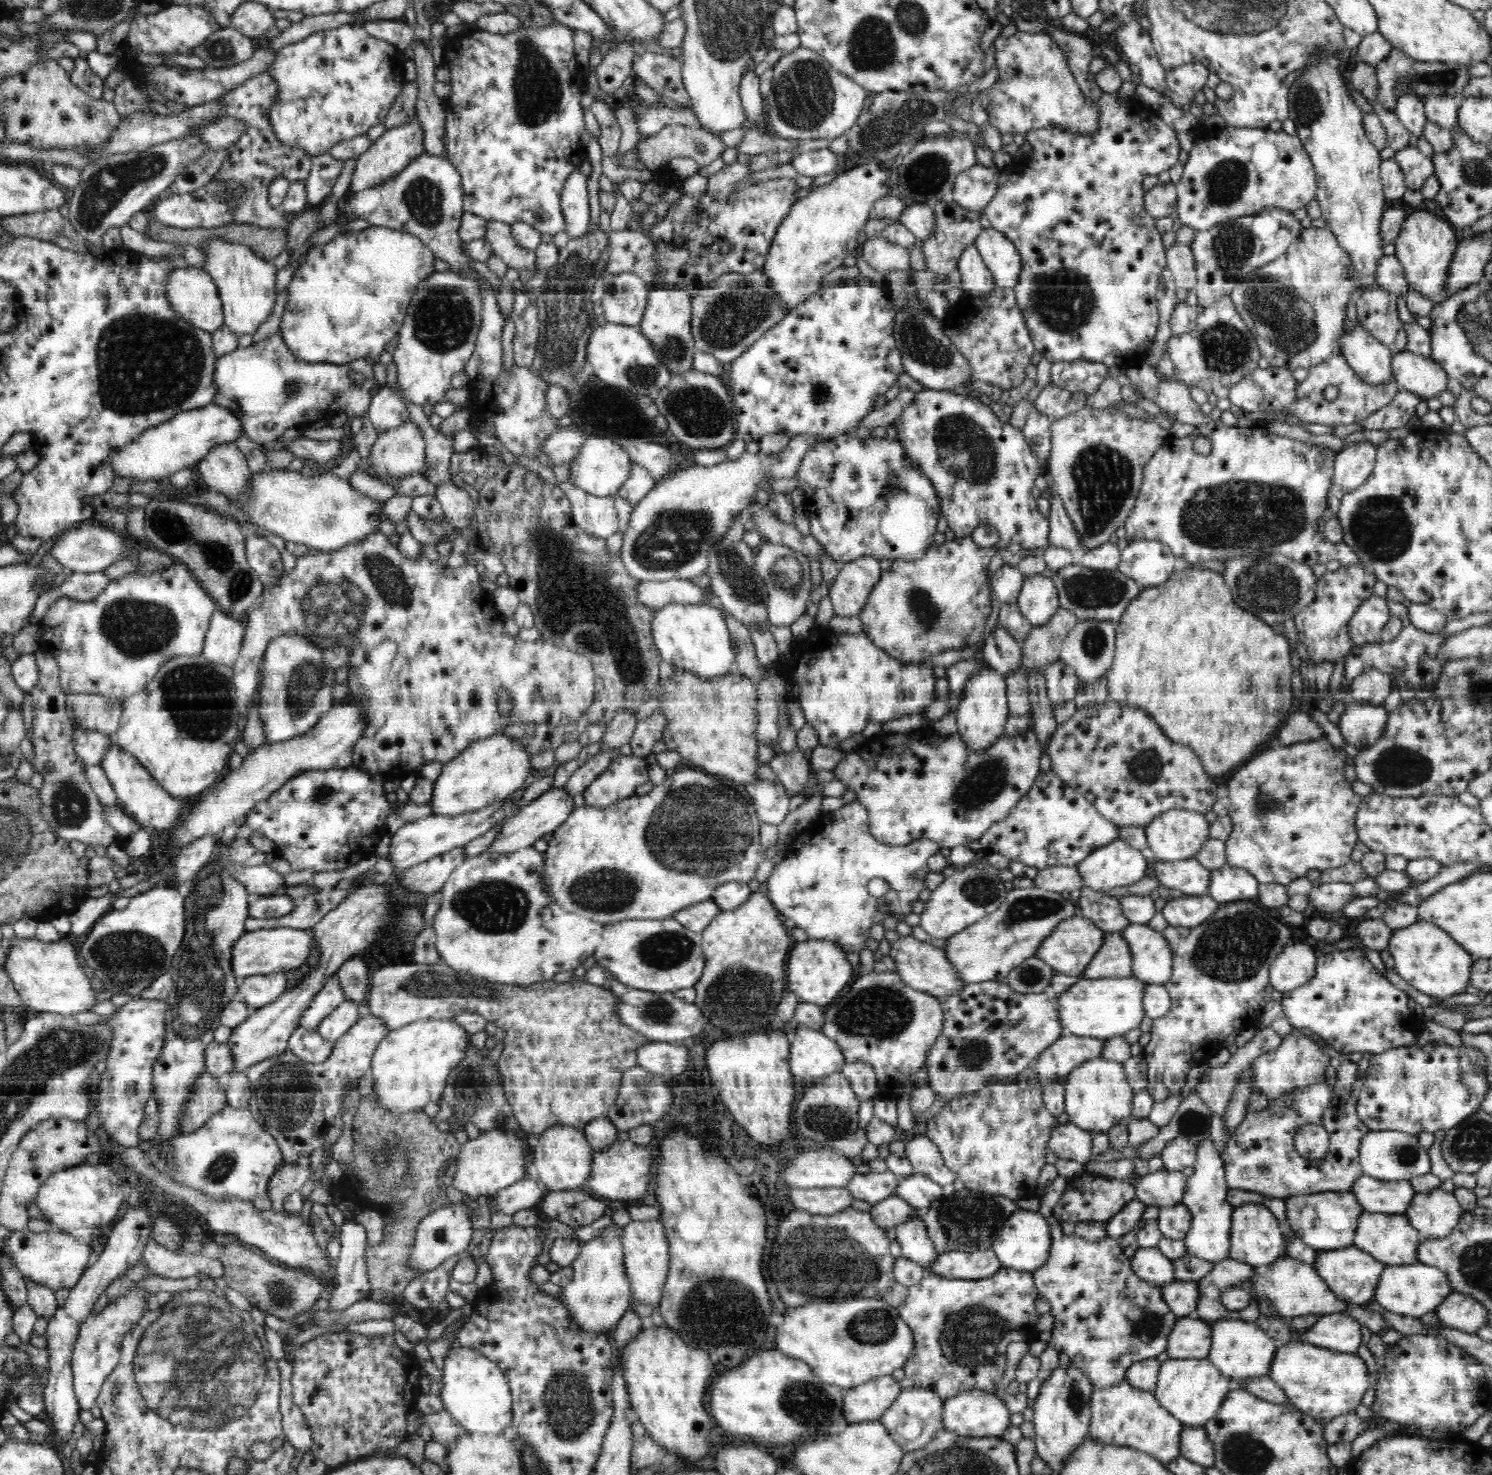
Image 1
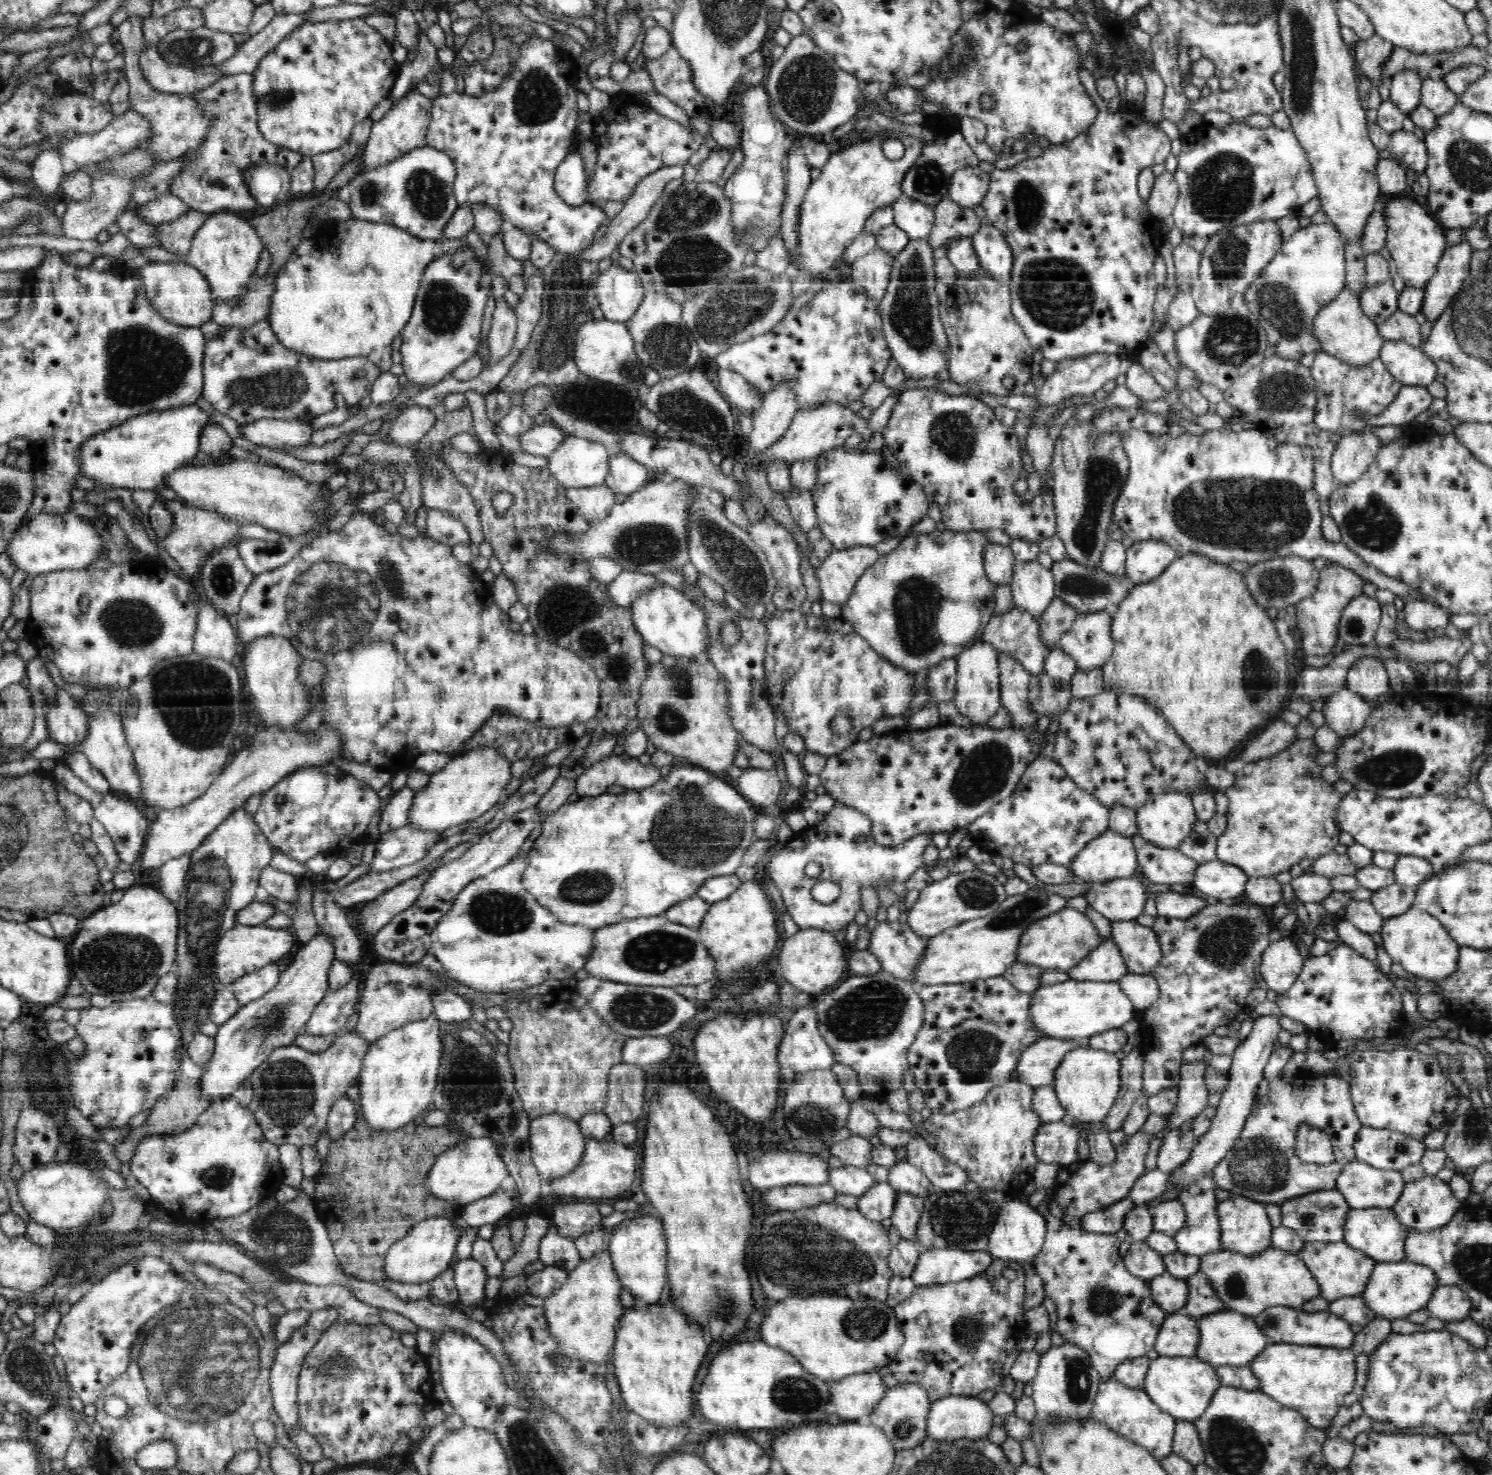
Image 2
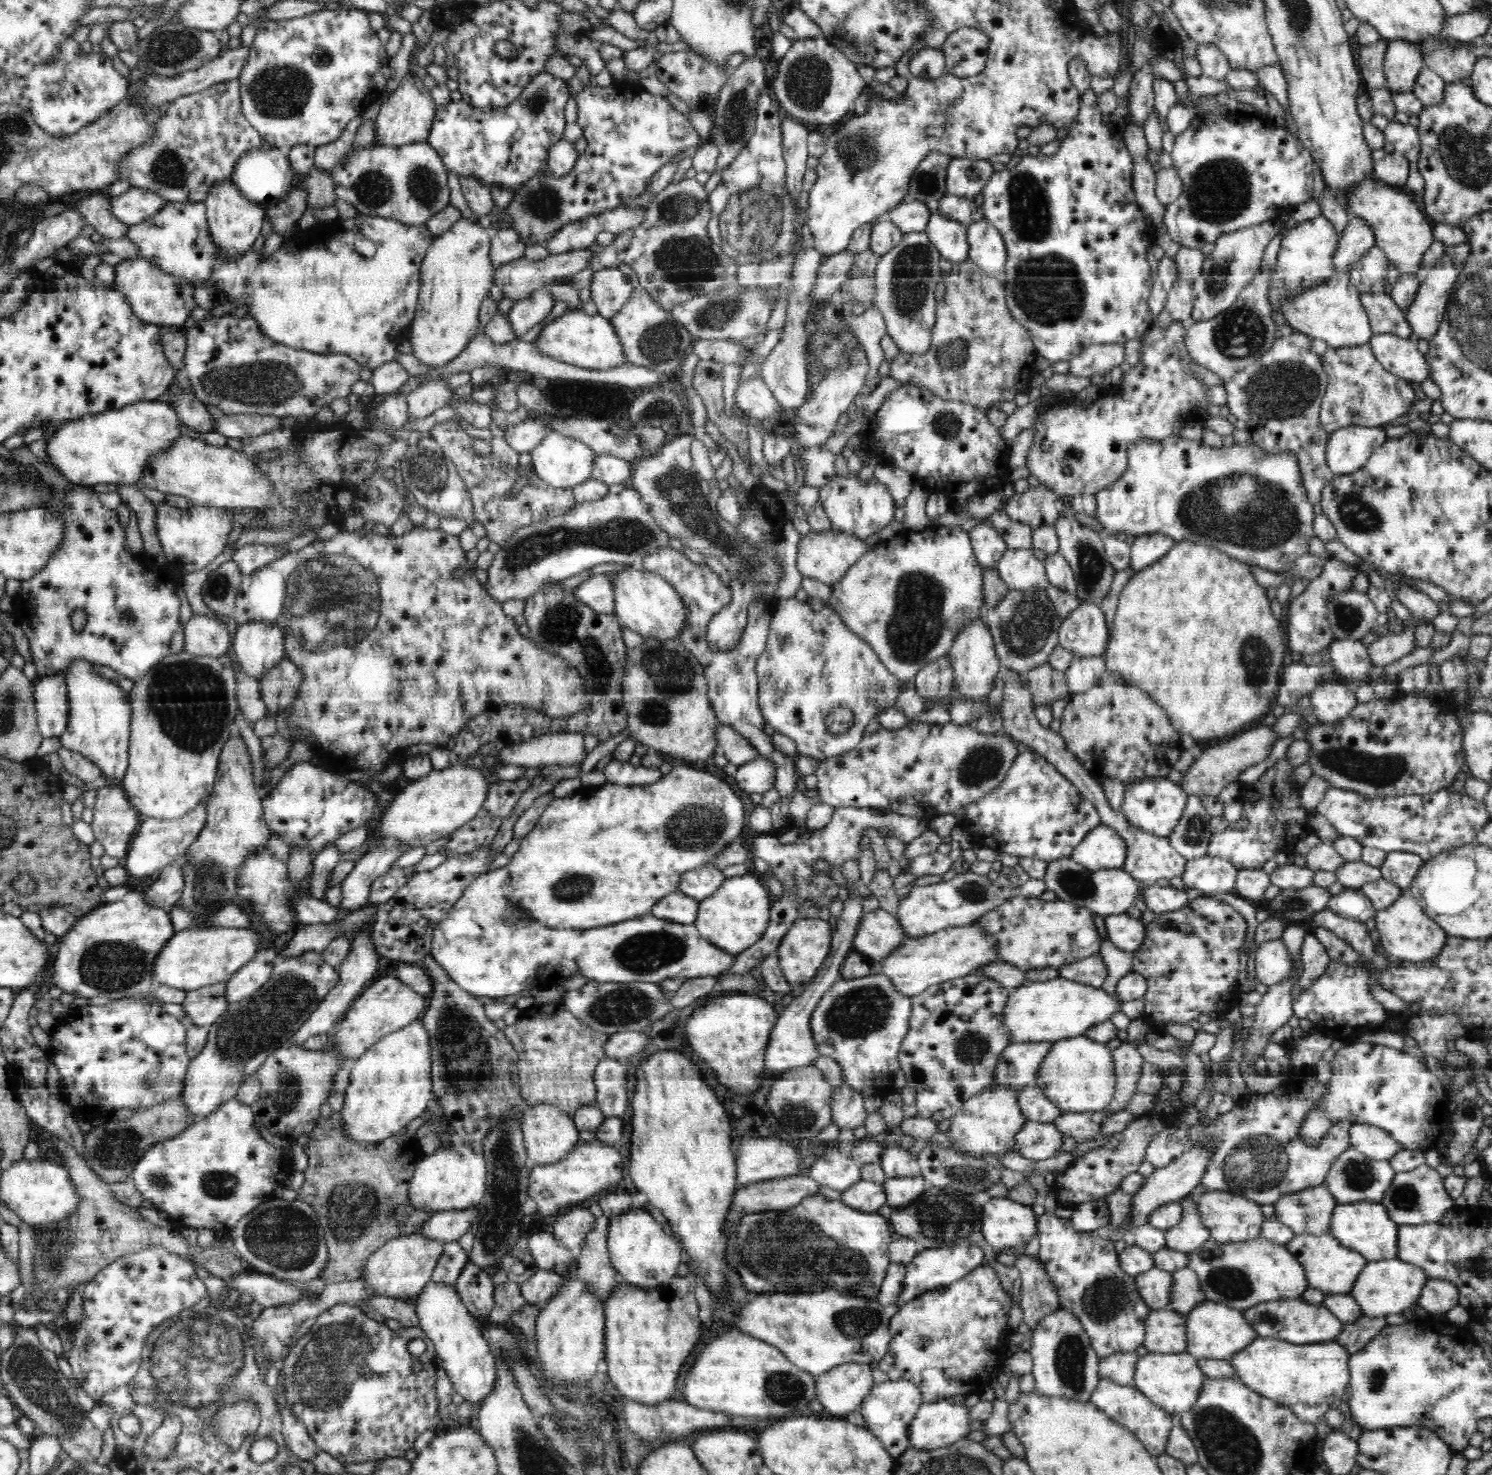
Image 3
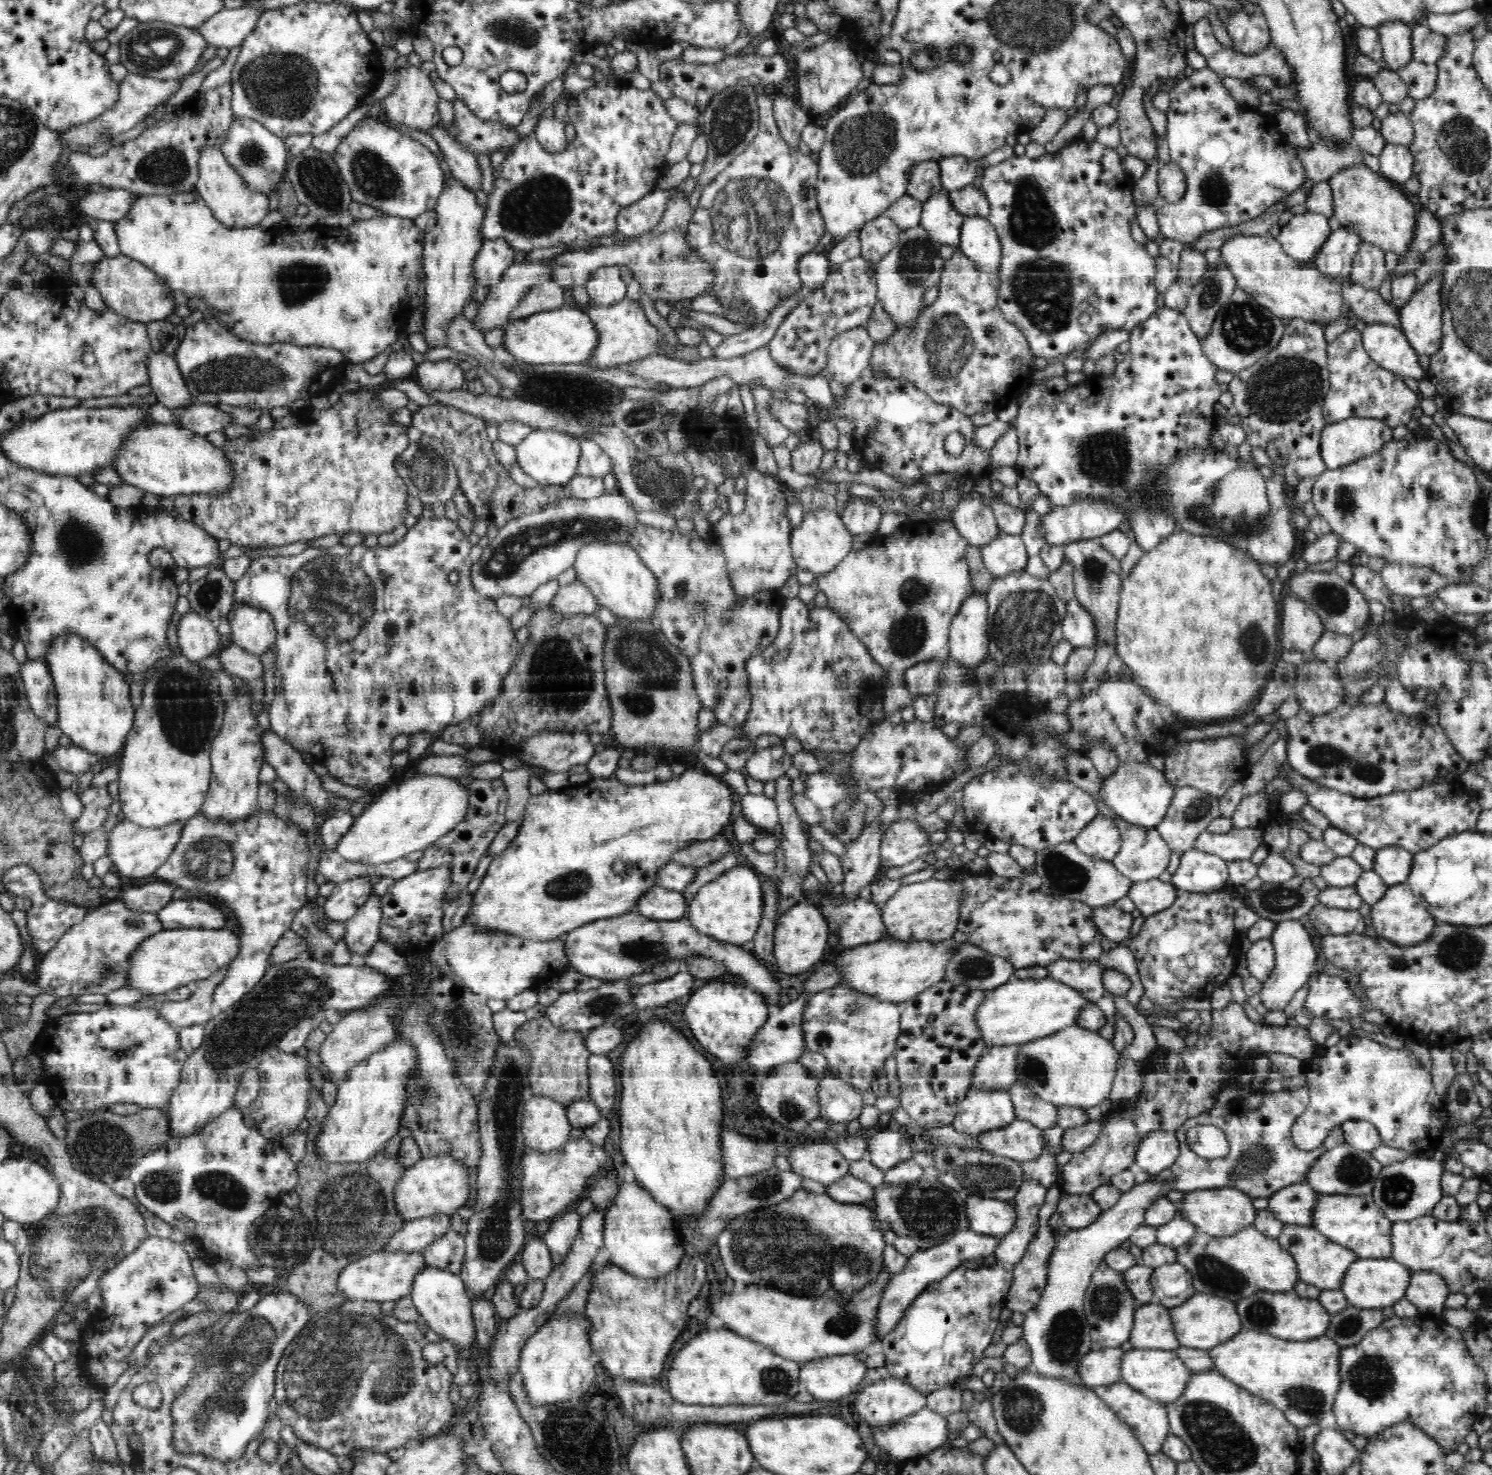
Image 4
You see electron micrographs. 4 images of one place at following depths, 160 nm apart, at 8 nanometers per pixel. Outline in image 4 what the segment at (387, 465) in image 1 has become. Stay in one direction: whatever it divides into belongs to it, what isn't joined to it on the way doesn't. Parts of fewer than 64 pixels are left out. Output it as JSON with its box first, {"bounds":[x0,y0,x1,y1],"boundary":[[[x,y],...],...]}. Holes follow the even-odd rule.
{"bounds":[414,358,467,394],"boundary":[[[444,358],[438,362],[422,362],[416,368],[414,378],[427,394],[435,390],[462,389],[467,382],[465,372],[460,368],[460,360]]]}

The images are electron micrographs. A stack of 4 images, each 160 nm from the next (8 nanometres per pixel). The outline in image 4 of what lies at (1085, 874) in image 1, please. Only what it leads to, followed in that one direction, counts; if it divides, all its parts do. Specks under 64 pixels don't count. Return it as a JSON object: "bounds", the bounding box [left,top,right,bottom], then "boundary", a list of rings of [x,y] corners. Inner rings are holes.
{"bounds":[1073,813,1122,861],"boundary":[[[1098,813],[1073,842],[1090,859],[1110,861],[1122,848],[1121,832],[1112,819]]]}

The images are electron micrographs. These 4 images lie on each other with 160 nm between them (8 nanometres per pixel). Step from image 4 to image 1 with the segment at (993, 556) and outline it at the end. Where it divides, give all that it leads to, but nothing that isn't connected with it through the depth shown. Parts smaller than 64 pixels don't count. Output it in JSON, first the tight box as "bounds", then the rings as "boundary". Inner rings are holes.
{"bounds":[1016,574,1060,626],"boundary":[[[1041,574],[1024,579],[1016,603],[1032,626],[1042,626],[1060,608],[1054,581]]]}

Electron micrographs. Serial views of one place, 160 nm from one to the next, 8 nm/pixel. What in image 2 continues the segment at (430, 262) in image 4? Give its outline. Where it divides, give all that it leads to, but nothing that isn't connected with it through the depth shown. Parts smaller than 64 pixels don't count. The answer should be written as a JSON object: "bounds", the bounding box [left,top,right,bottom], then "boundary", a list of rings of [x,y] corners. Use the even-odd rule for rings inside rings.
{"bounds":[397,248,492,389],"boundary":[[[473,248],[456,250],[454,256],[440,256],[438,260],[430,264],[422,275],[419,292],[410,320],[402,329],[397,349],[403,357],[402,367],[404,375],[416,386],[423,389],[434,386],[456,370],[461,364],[473,356],[480,345],[480,326],[484,318],[484,310],[488,302],[492,287],[492,274],[489,266],[475,256]]]}

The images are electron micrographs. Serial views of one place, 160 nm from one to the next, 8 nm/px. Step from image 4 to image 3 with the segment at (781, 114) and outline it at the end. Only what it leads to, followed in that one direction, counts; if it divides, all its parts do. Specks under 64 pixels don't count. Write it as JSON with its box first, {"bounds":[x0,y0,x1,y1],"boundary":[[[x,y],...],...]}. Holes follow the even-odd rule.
{"bounds":[781,117,809,207],"boundary":[[[783,117],[781,131],[783,134],[783,157],[786,165],[788,194],[792,202],[797,203],[801,198],[801,203],[798,206],[806,207],[806,205],[802,205],[804,200],[807,200],[807,192],[802,190],[802,180],[804,180],[804,172],[807,169],[806,160],[809,156],[806,145],[806,137],[809,132],[804,127],[804,123],[800,123],[792,117]]]}

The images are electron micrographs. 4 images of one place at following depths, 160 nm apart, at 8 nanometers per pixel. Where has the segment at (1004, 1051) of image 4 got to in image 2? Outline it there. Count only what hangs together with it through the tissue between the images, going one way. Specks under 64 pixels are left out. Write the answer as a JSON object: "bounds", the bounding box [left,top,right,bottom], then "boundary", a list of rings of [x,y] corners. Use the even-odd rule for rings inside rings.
{"bounds":[1015,1037,1088,1087],"boundary":[[[1040,1037],[1020,1053],[1015,1068],[1018,1080],[1033,1087],[1052,1085],[1056,1068],[1064,1055],[1077,1046],[1088,1044],[1088,1038]]]}

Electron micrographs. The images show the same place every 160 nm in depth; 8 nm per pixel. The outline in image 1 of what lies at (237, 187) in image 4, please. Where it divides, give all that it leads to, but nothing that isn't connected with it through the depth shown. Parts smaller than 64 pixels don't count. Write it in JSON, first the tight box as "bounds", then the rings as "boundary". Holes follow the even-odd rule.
{"bounds":[200,238,277,336],"boundary":[[[212,238],[200,250],[206,255],[206,264],[201,270],[208,273],[216,282],[223,305],[225,323],[236,336],[254,333],[272,314],[276,304],[277,268],[273,263],[256,257],[256,254],[246,246],[225,242],[222,238]]]}

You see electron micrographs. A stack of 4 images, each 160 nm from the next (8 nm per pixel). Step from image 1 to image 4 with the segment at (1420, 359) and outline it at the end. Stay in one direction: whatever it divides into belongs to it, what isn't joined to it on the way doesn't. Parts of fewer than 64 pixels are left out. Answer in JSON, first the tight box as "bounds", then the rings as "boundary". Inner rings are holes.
{"bounds":[1361,323,1426,381],"boundary":[[[1368,323],[1361,330],[1361,341],[1368,356],[1379,367],[1416,381],[1426,378],[1418,355],[1401,328],[1386,323]]]}

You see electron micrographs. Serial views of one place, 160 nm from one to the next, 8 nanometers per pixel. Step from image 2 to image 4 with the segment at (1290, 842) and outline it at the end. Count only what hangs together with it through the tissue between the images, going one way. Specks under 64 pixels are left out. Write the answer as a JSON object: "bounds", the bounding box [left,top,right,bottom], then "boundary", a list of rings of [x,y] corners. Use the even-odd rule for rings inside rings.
{"bounds":[1194,827,1264,861],"boundary":[[[1259,827],[1236,828],[1213,836],[1210,830],[1201,832],[1194,848],[1201,852],[1220,856],[1226,861],[1250,859],[1259,846],[1264,845],[1264,835]]]}

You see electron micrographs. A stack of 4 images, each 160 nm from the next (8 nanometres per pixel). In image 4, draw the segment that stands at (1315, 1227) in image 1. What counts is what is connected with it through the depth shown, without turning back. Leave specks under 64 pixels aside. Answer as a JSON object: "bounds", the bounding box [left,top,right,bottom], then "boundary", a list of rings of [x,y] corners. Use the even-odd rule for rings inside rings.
{"bounds":[1268,1183,1319,1226],"boundary":[[[1307,1183],[1292,1184],[1268,1198],[1268,1207],[1284,1224],[1311,1226],[1319,1194]]]}

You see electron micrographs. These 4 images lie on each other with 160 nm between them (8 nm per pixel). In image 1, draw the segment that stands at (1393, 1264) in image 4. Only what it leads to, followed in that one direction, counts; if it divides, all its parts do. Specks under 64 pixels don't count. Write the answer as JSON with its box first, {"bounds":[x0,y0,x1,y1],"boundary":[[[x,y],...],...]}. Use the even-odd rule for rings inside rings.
{"bounds":[1374,1262,1454,1318],"boundary":[[[1419,1262],[1400,1266],[1386,1265],[1380,1275],[1374,1299],[1379,1306],[1389,1312],[1420,1318],[1427,1312],[1434,1312],[1450,1291],[1454,1290],[1448,1282],[1447,1273],[1442,1272],[1436,1266]]]}

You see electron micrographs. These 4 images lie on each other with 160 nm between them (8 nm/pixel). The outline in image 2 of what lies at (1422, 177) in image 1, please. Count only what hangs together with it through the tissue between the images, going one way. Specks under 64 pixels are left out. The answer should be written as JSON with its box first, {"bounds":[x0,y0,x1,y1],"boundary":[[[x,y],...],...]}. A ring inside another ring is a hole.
{"bounds":[1390,129,1429,173],"boundary":[[[1402,129],[1393,132],[1390,148],[1393,157],[1404,167],[1412,168],[1415,173],[1425,171],[1429,154],[1424,141],[1420,141],[1412,131]]]}

